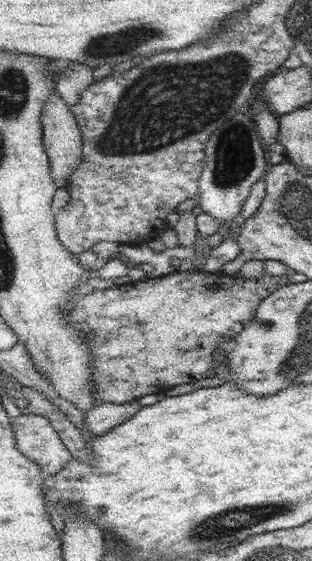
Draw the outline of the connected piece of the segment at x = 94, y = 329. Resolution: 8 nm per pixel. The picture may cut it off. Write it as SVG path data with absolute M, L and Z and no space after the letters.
M178 269L175 272L162 277L146 277L114 288L86 290L80 300L76 302L77 306L71 311L71 317L69 319L73 321L73 324L77 325L77 328L80 328L82 332L85 332L85 335L89 336L89 340L91 340L91 346L93 346L93 352L95 352L93 360L93 368L95 368L93 391L95 396L97 396L98 404L103 401L128 404L129 402L139 400L142 396L158 394L158 389L156 388L162 388L162 386L164 386L164 388L173 388L174 386L178 386L178 384L194 384L197 380L212 376L215 368L222 363L216 361L216 350L220 348L226 352L226 356L229 358L230 346L234 344L237 336L245 330L247 324L250 324L252 320L256 319L258 305L280 287L285 287L293 282L292 280L288 280L288 275L290 273L292 273L291 270L287 272L287 275L272 276L265 272L256 278L246 278L245 275L242 274L230 275L224 270L210 273L200 269L194 271L182 271Z

